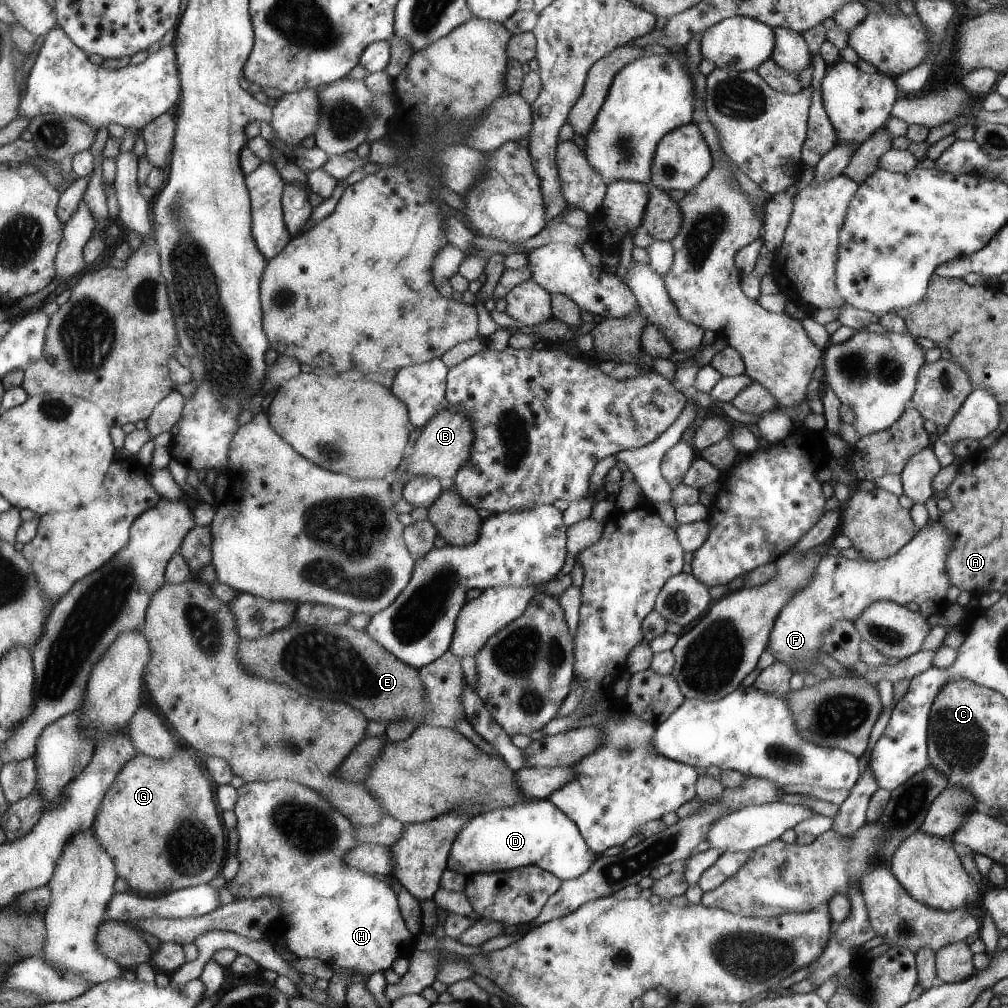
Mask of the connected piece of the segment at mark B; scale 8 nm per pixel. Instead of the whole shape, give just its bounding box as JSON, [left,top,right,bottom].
[407,407,473,483]

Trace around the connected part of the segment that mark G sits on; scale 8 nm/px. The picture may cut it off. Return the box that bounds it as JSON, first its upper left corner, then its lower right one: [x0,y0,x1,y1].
[93,746,228,897]

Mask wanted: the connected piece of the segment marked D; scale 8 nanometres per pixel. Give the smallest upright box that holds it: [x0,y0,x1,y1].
[447,799,595,881]

